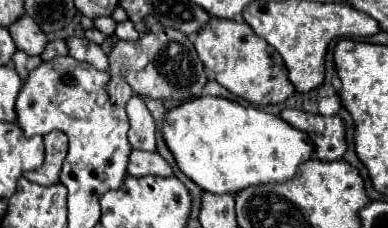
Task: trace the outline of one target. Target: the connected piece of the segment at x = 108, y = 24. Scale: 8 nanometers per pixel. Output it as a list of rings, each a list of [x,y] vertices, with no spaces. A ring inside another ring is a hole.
[[[101,16],[101,18],[95,18],[93,20],[93,26],[99,30],[99,32],[103,32],[105,36],[113,36],[113,30],[115,30],[115,20],[113,18],[105,18],[105,16]]]

